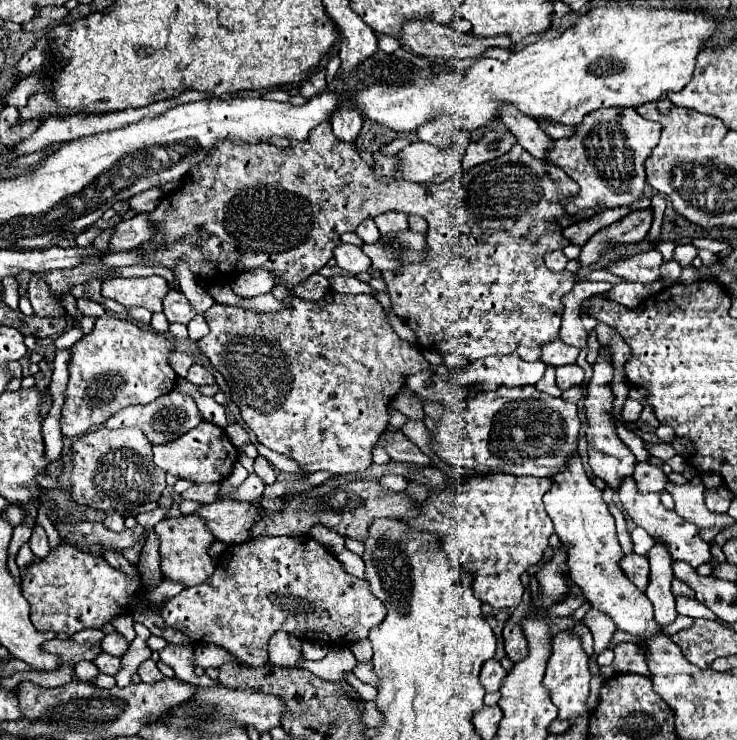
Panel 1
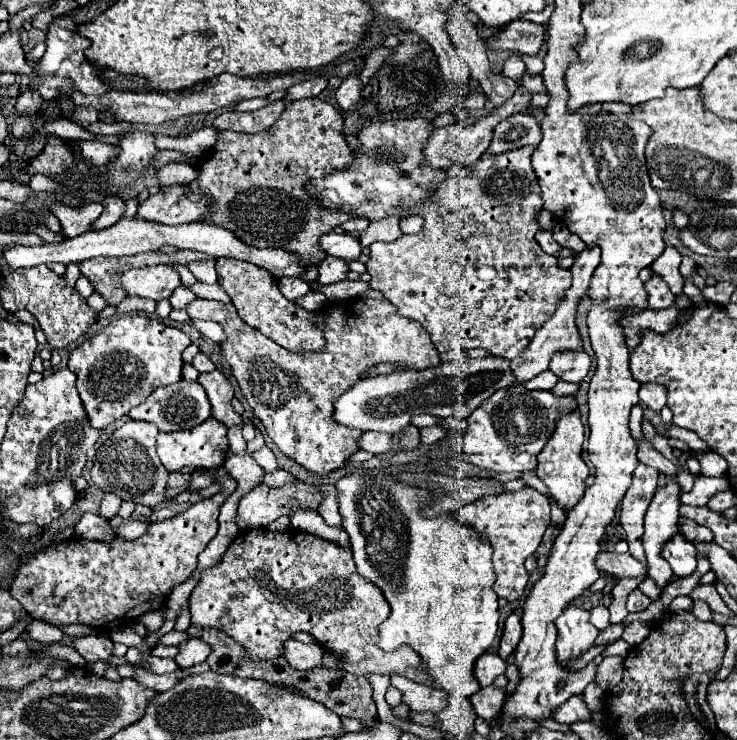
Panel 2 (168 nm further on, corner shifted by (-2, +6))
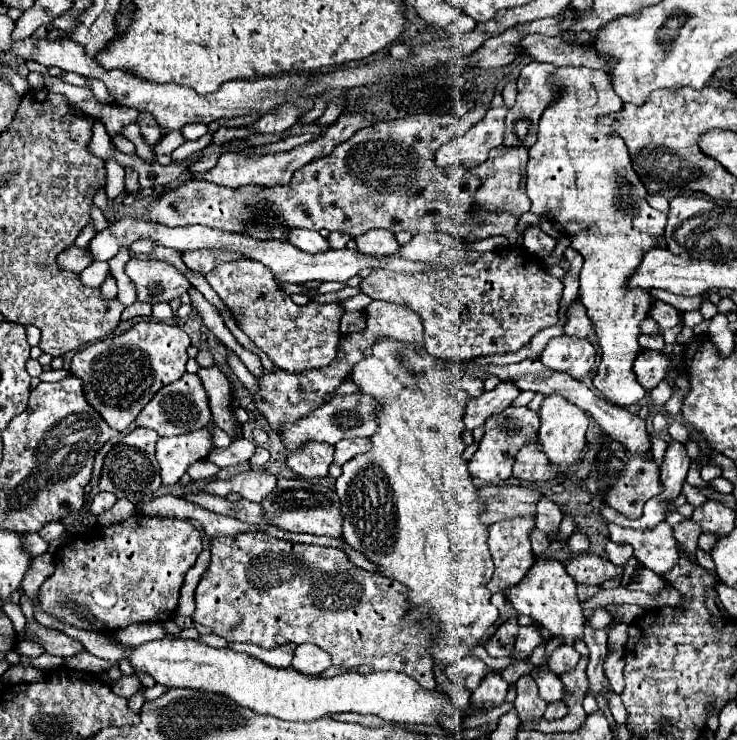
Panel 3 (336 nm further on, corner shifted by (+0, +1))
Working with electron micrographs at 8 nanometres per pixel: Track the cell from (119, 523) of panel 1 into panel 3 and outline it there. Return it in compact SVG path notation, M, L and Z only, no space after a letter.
M99 492L93 502L91 502L91 512L97 516L97 514L103 514L107 510L113 508L113 504L117 502L117 496L113 496L111 492Z

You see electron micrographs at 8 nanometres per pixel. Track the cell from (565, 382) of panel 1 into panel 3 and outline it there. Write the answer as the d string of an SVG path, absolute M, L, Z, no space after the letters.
M559 336L551 338L539 358L545 366L557 372L565 372L577 380L583 380L595 364L595 348L585 338Z

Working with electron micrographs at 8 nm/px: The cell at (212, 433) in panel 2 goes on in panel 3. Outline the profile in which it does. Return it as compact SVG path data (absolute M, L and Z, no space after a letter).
M201 428L183 436L159 438L157 462L161 466L163 484L177 484L187 468L197 460L205 460L213 448L211 428Z

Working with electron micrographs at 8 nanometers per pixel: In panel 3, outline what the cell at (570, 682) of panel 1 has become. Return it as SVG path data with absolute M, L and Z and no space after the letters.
M539 558L531 566L531 570L525 574L525 578L505 594L513 602L513 608L517 610L517 614L535 618L551 632L551 636L561 638L563 644L567 646L573 646L577 640L583 640L583 632L585 632L585 616L583 616L583 608L577 598L575 586L577 586L575 580L567 574L561 562Z

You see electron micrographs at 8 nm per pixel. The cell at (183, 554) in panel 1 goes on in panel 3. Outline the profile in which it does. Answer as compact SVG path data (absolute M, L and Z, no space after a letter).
M135 512L125 522L95 528L76 537L75 542L63 546L55 554L55 574L41 584L35 604L59 622L75 628L81 628L79 610L89 610L93 618L97 618L97 626L105 626L105 632L115 632L139 622L165 622L173 618L185 574L203 550L203 532L199 526L187 520L149 518L141 512Z

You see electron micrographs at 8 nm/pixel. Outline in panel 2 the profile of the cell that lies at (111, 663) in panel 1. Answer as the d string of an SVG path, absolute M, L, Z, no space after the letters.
M89 635L89 637L77 637L71 641L71 647L87 661L107 661L113 651L113 641L105 635Z

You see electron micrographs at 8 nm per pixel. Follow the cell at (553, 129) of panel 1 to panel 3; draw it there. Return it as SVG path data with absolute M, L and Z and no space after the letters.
M489 108L487 116L473 124L463 136L457 136L443 144L435 152L435 164L441 168L461 166L475 168L487 160L489 150L497 148L503 142L507 108Z

